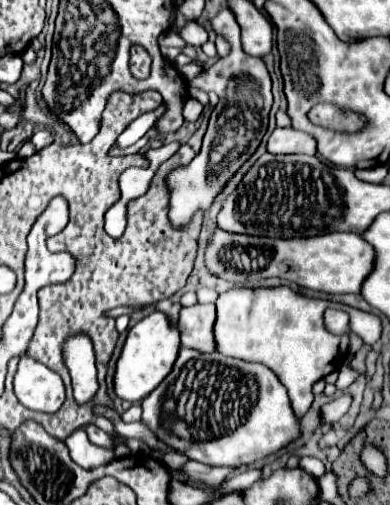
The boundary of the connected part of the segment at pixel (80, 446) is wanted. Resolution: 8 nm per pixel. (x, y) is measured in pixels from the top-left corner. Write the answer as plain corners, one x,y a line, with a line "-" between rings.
83,428
75,430
67,440
65,440
71,458
81,466
81,468
97,468
97,466
105,466
111,460
115,460
115,452
95,446
89,442
87,432

